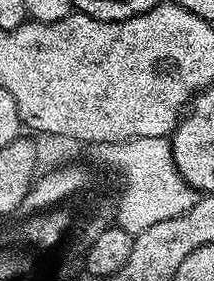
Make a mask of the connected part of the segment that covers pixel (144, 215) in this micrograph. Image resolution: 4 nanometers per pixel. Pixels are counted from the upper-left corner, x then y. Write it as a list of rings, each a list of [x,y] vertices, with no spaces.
[[[136,137],[130,141],[115,141],[96,146],[97,157],[113,169],[121,169],[126,181],[125,190],[119,193],[116,224],[122,227],[144,227],[171,219],[184,213],[197,202],[198,194],[183,179],[173,158],[169,137]]]

